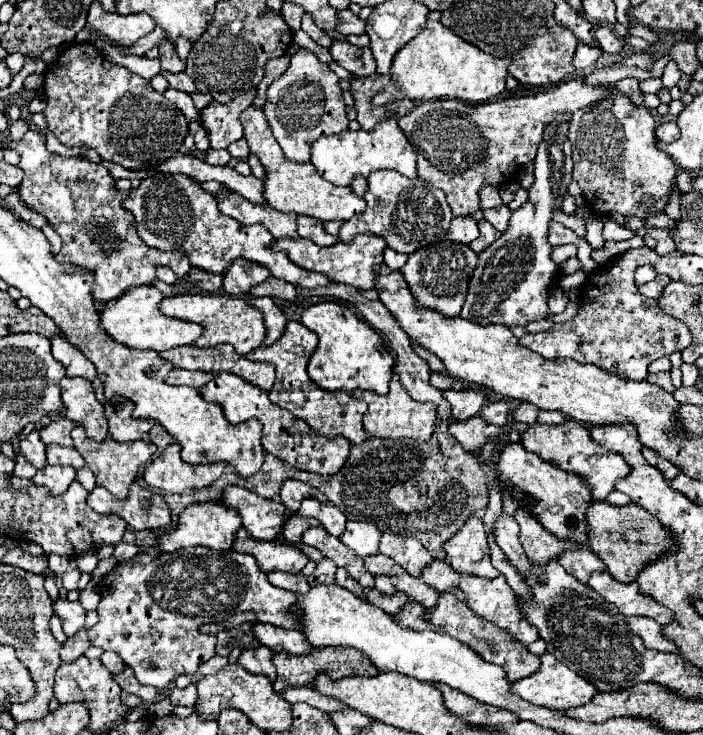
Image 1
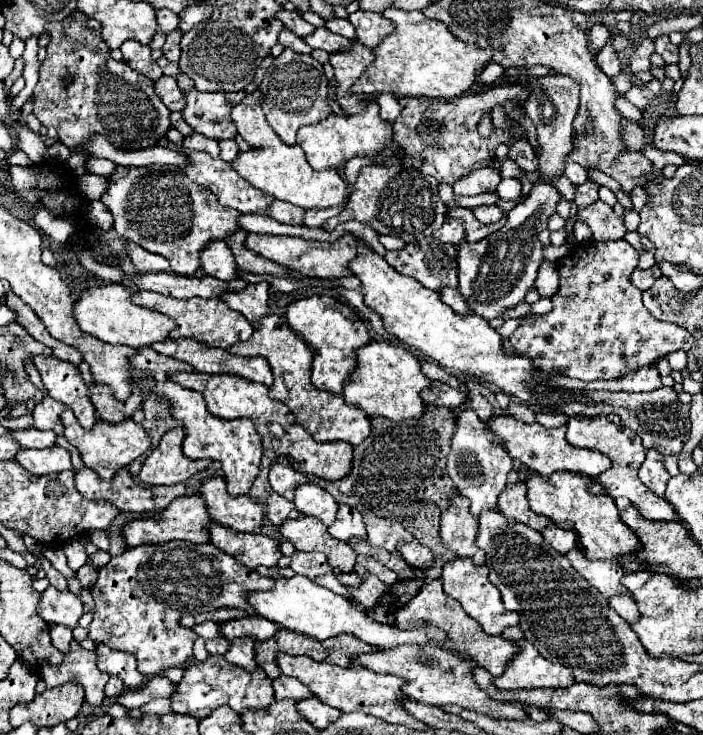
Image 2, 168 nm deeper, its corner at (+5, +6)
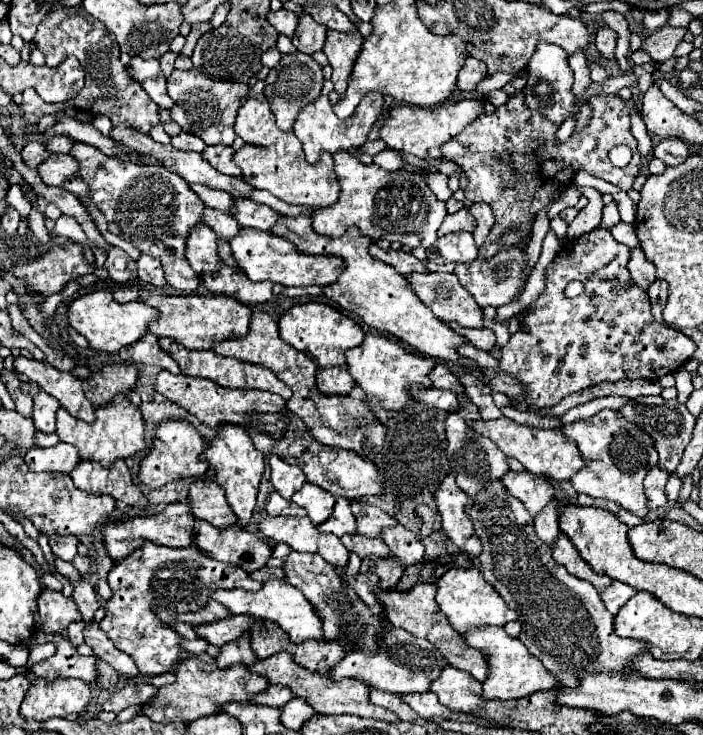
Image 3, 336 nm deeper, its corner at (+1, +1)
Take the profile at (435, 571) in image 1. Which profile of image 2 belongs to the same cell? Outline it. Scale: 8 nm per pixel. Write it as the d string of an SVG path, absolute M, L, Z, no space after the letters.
M417 539L409 541L409 543L399 543L397 553L407 561L407 565L417 567L417 569L429 569L433 563L433 553L431 549L419 545Z

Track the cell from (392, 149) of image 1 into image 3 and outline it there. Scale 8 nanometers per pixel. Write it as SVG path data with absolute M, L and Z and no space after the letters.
M367 94L367 98L363 98L363 102L357 106L357 112L351 118L341 120L341 118L335 116L335 112L329 104L329 98L319 96L313 104L309 104L307 108L301 110L301 114L299 114L299 118L295 120L295 126L293 126L295 136L303 142L303 152L305 152L307 162L317 164L321 152L335 154L335 152L341 152L341 150L351 150L351 148L363 146L367 142L369 130L373 128L375 120L381 114L381 108L383 108L383 94Z

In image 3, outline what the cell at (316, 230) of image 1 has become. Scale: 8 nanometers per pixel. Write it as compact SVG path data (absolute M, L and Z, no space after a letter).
M247 198L247 202L235 202L235 220L243 226L243 228L257 228L257 230L265 230L269 232L281 218L283 214L275 212L273 208L253 202Z

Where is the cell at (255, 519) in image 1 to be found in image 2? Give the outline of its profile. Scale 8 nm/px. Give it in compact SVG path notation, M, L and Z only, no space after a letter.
M207 477L201 481L199 495L207 505L207 513L219 525L237 531L259 533L263 523L263 505L251 501L249 495L231 497L225 489L223 477Z

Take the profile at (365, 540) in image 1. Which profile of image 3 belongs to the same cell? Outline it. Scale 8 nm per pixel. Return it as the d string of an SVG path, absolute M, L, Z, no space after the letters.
M337 498L333 514L327 522L319 524L321 532L331 532L335 536L345 536L345 534L355 534L357 532L357 522L351 512L351 502L347 498Z

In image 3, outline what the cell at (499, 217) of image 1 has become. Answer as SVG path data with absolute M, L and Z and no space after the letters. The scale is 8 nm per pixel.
M479 202L479 204L473 204L467 208L469 214L477 220L477 228L473 232L473 238L475 238L475 244L477 246L483 246L485 240L489 238L491 230L493 230L493 224L495 224L495 214L491 210L491 206Z

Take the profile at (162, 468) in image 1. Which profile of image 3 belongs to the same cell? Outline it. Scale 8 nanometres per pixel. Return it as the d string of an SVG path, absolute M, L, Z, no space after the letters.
M165 420L165 422L161 422L161 426L157 426L157 436L153 440L153 448L141 462L139 480L149 488L161 488L169 482L181 480L181 478L203 476L209 468L209 464L205 460L199 460L203 446L205 446L203 438L187 420Z

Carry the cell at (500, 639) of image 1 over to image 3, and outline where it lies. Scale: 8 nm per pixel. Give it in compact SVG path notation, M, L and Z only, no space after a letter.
M415 584L409 592L395 592L395 590L375 590L375 596L379 598L379 602L385 606L385 618L393 624L399 626L407 632L411 632L417 638L427 638L445 658L447 662L457 668L457 670L465 670L469 672L475 680L483 682L483 678L489 676L489 658L487 654L483 654L477 648L471 648L457 630L451 628L451 624L447 622L447 618L441 614L437 602L435 602L435 594L437 594L437 586L435 584Z

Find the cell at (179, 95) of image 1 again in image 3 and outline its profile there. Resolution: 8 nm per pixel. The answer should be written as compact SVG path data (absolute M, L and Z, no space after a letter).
M163 76L155 78L155 80L147 80L143 82L143 88L147 90L149 98L159 106L159 108L165 108L165 110L171 110L171 106L175 106L175 102L169 98L167 94L167 80Z

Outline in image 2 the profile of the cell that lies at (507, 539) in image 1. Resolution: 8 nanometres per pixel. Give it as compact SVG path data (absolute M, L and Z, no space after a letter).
M463 411L455 419L455 433L451 439L451 453L447 455L447 473L453 479L457 491L471 501L471 513L479 517L483 507L495 507L499 493L507 485L507 475L513 469L511 457L505 453L501 439L487 431L477 413Z

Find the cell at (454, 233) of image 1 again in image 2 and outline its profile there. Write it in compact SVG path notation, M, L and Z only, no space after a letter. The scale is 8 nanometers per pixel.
M445 219L443 227L439 231L433 233L433 237L441 243L449 243L449 245L459 245L465 239L465 227L461 221L457 219Z

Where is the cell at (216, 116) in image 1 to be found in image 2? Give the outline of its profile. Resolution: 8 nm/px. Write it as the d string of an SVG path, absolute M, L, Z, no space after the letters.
M195 87L183 91L185 95L185 109L181 111L183 119L189 127L205 137L211 139L233 139L237 129L229 119L231 107L237 105L245 93L225 93L225 91L197 91Z

